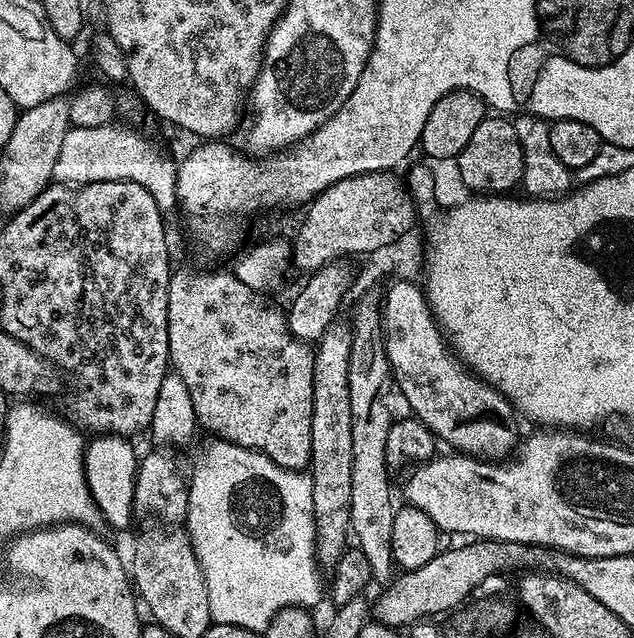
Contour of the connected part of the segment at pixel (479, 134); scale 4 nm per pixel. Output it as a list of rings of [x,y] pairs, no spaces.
[[[486,117],[474,129],[470,136],[470,141],[466,141],[466,149],[456,156],[458,166],[462,173],[462,180],[465,182],[467,190],[476,195],[502,195],[511,192],[511,187],[519,188],[521,186],[520,178],[524,172],[522,165],[522,145],[518,141],[515,122],[508,117]]]

